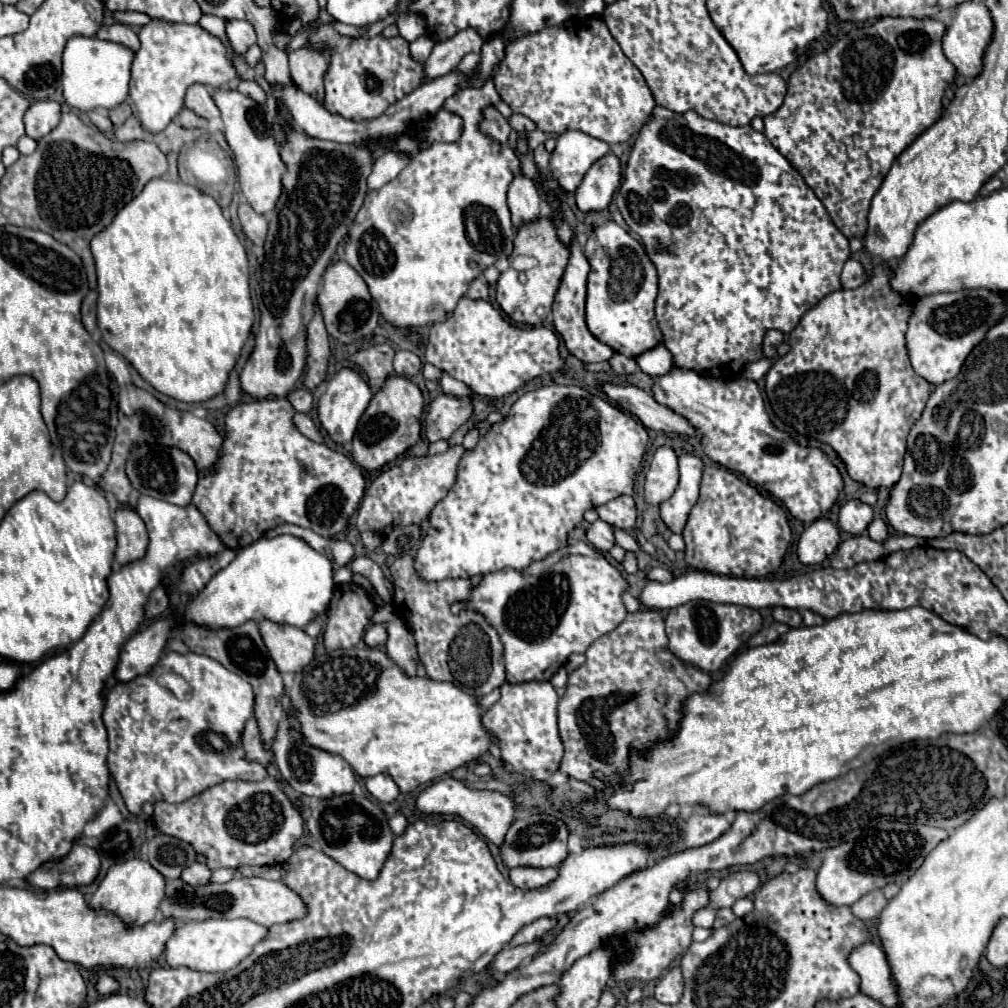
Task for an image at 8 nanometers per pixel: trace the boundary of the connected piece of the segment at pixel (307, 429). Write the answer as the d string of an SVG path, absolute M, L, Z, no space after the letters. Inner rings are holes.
M296 413L296 415L294 415L294 423L296 423L296 427L300 429L300 433L306 435L308 439L312 439L312 441L316 441L316 443L322 443L322 441L324 441L320 429L314 425L314 421L312 421L308 415Z

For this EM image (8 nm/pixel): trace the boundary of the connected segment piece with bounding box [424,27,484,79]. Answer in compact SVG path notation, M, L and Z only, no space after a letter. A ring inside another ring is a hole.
M472 27L456 33L452 39L436 43L432 49L432 55L424 63L428 79L436 79L436 77L446 75L448 71L454 71L458 67L458 63L462 61L462 57L470 51L478 53L482 43L484 43L484 39L480 39L478 31Z

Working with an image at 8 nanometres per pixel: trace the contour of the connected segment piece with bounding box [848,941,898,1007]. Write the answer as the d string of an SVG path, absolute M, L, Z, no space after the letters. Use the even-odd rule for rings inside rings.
M862 943L848 955L850 967L862 977L862 991L880 1003L894 1007L898 1003L896 987L890 979L890 967L884 951L876 943Z

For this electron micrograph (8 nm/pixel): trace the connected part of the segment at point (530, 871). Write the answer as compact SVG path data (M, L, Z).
M512 867L508 869L508 877L512 885L520 889L536 889L554 881L558 871L554 867Z

